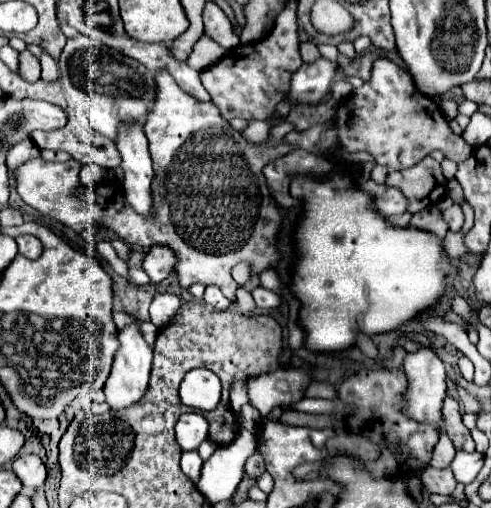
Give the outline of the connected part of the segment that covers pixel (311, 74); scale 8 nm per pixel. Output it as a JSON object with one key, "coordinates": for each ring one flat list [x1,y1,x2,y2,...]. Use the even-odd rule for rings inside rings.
{"coordinates":[[325,57,317,59,315,63,301,65,301,71,293,73,289,97,293,97,299,103,309,103,309,105,319,103,329,93,329,85,335,77,335,71,337,63]]}

